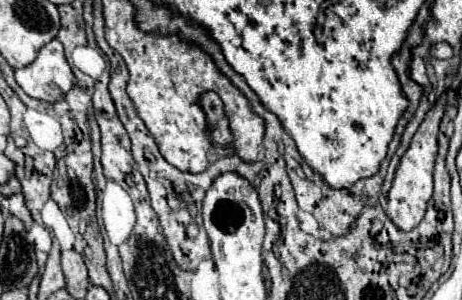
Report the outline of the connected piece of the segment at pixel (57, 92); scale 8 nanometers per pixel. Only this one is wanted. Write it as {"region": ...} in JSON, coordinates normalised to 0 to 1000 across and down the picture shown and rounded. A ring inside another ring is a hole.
{"region":[[[113,130],[95,150],[65,217],[35,230],[35,270],[74,330],[104,343],[139,330],[160,277],[160,250],[143,210],[134,143]]]}

